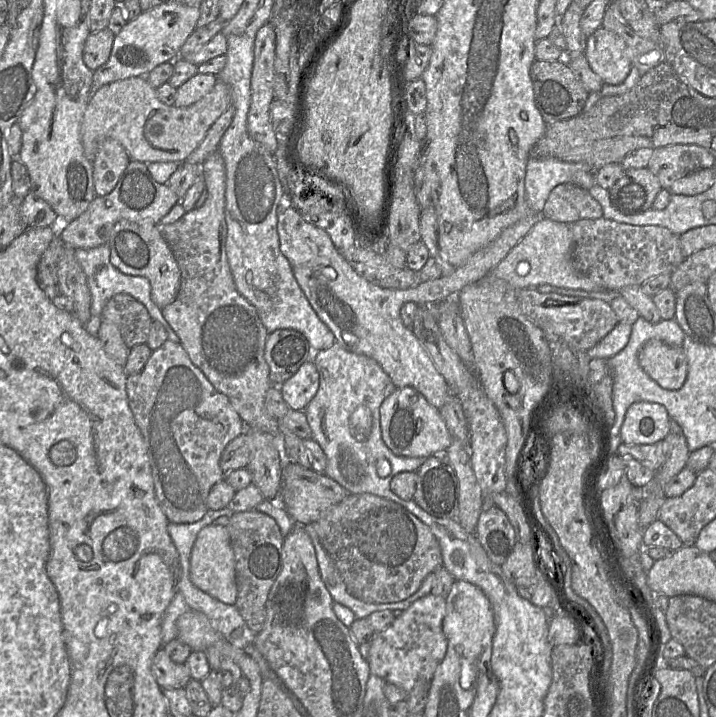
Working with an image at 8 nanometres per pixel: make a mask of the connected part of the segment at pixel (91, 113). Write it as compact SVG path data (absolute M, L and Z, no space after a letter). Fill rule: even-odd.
M144 76L118 80L102 86L88 102L81 126L81 141L85 157L92 163L100 146L106 139L118 141L132 160L150 162L185 162L205 138L209 128L231 105L231 92L227 84L217 81L213 89L199 101L185 107L166 105L157 96Z

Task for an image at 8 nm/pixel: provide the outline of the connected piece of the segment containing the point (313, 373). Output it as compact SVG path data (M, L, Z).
M305 362L298 371L281 386L284 401L291 410L305 411L316 395L320 385L320 376L315 364Z

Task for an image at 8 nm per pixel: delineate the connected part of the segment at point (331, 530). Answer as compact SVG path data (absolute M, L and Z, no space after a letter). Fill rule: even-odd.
M350 494L312 523L347 593L368 604L400 602L414 594L427 575L442 566L438 540L430 528L402 505L371 494Z

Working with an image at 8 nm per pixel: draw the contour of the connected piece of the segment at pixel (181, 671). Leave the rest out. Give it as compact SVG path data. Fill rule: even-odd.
M163 647L155 654L151 671L162 689L185 688L192 679L186 662L175 663Z

